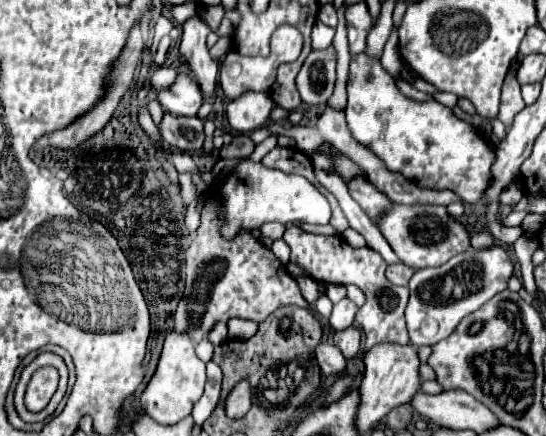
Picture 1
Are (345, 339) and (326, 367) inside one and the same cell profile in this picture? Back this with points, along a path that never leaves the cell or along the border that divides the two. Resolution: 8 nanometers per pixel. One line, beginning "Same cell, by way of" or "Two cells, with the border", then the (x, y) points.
Two cells, with the border (331, 340), (333, 343), (335, 343), (335, 345), (340, 349), (340, 352), (342, 352), (342, 354), (349, 361)

